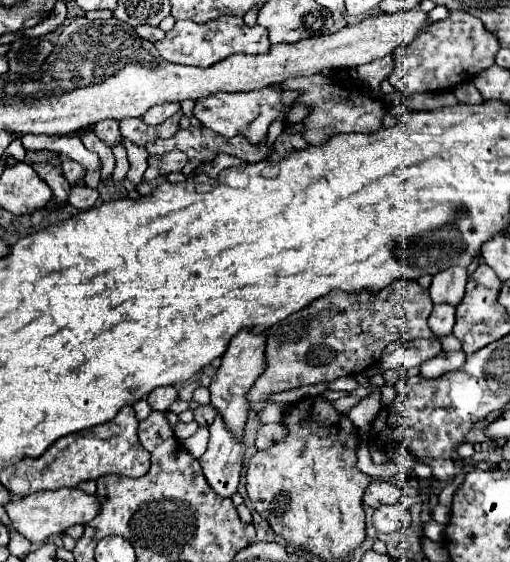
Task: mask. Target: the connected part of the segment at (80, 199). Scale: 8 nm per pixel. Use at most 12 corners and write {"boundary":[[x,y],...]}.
{"boundary":[[74,186],[68,202],[78,210],[88,210],[98,200],[98,190]]}

